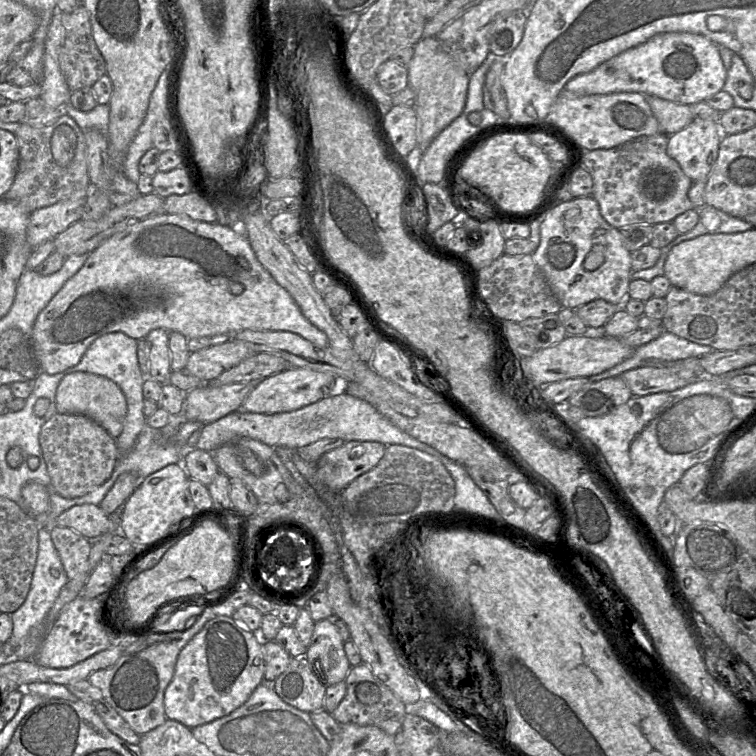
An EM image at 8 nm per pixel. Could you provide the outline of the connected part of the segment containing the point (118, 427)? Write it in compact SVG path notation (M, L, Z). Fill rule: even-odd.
M87 372L67 374L59 383L56 392L58 413L88 416L100 424L115 440L123 430L127 414L127 401L120 387L112 380Z

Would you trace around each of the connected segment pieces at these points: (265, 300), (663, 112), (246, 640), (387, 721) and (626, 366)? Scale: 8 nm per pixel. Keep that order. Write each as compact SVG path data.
M170 213L153 216L132 224L125 230L112 235L92 251L78 272L65 282L47 306L39 313L33 325L31 339L40 371L53 375L77 365L88 347L102 335L111 332L123 332L129 337L138 340L145 339L152 330L157 328L165 329L168 332L179 332L187 339L218 334L235 334L246 329L257 331L287 331L301 336L318 347L328 346L327 335L314 326L302 314L290 294L259 263L241 228L224 226L217 222L201 222L185 215Z
M646 96L660 130L666 135L675 134L694 121L689 105L675 103L655 96Z
M218 615L209 620L178 655L173 678L164 692L166 718L193 729L242 706L264 681L263 644L268 641L237 623L232 616Z
M364 663L351 667L346 678L346 693L338 707L331 713L340 724L357 724L360 726L376 726L385 733L395 736L402 727L405 704L373 674Z
M664 331L658 338L638 346L627 359L616 366L593 375L589 382L598 382L606 378L619 376L624 372L646 365L649 359L677 361L689 357L701 357L704 354L719 351L709 345L700 345Z

